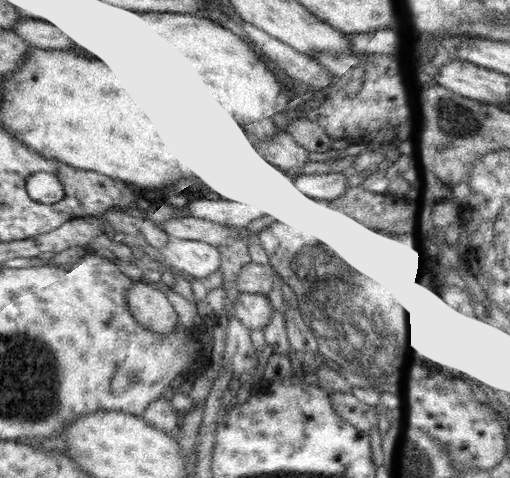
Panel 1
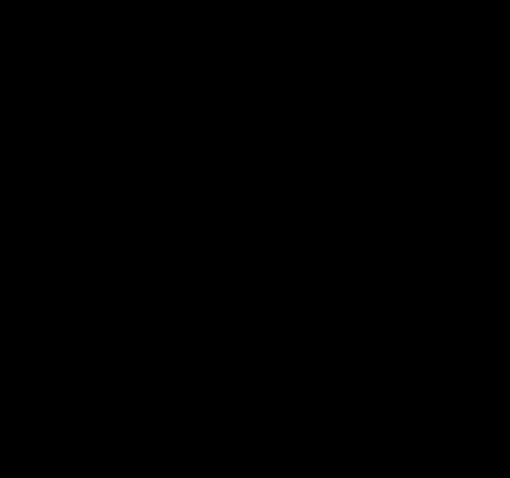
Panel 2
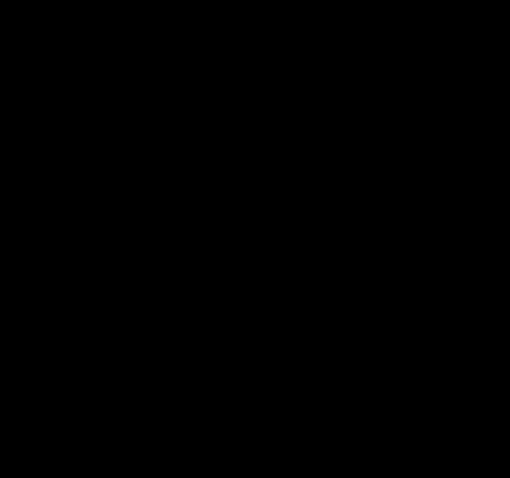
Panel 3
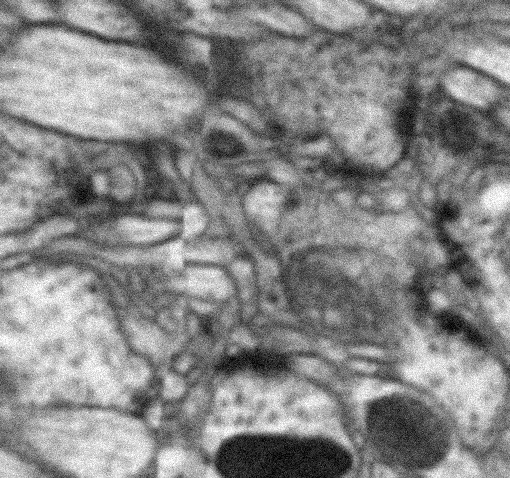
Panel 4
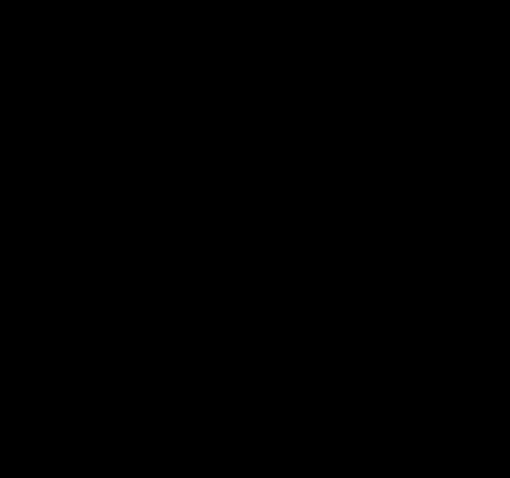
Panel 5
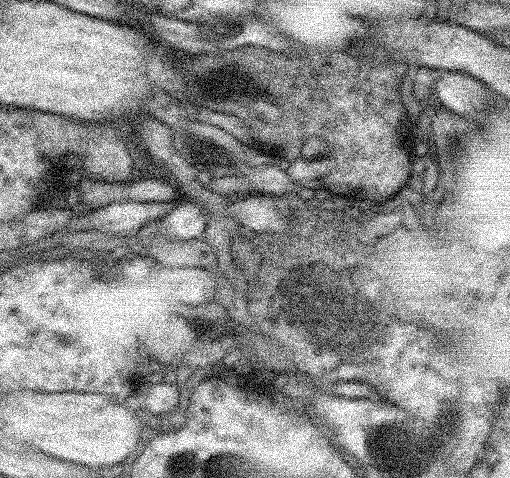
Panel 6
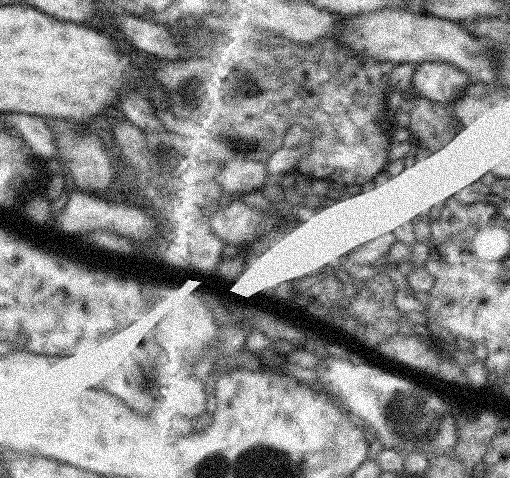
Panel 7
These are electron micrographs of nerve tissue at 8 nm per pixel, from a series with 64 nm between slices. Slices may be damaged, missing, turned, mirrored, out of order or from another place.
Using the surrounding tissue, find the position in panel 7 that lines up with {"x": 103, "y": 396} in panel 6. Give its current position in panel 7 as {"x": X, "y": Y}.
{"x": 122, "y": 400}

